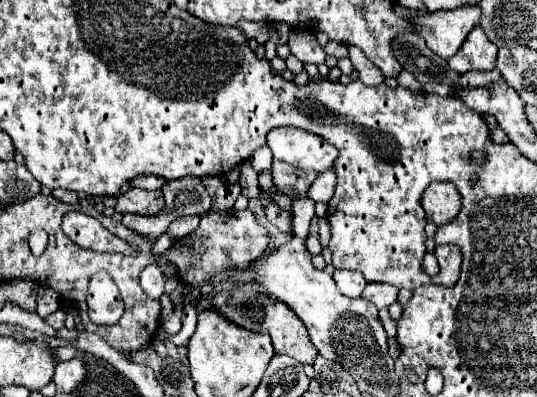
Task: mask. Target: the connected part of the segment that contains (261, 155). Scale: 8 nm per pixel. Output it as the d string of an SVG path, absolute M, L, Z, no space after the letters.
M267 145L261 147L261 149L257 149L247 161L253 165L253 169L255 169L257 173L271 173L273 155L271 155L271 149L269 149Z

